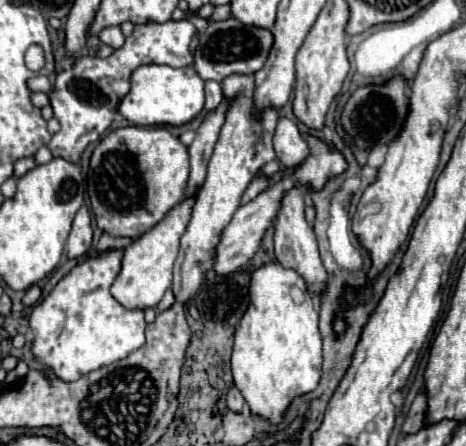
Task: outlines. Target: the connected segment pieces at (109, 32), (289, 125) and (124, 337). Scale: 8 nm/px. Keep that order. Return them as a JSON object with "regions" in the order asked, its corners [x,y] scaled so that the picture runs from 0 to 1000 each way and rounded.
{"regions":[[[[234,58],[230,67],[217,67],[217,72],[212,72],[212,90],[251,112],[255,103],[264,103],[268,81],[264,81],[264,72],[260,72],[255,58]]],[[[599,260],[599,274],[586,300],[586,327],[599,363],[616,377],[650,363],[663,345],[663,327],[642,300],[637,278],[612,260]]],[[[242,561],[208,578],[191,578],[174,592],[165,592],[114,650],[105,664],[97,664],[67,700],[62,726],[71,740],[71,771],[67,789],[71,798],[109,825],[118,843],[135,857],[161,857],[170,843],[191,839],[195,830],[208,830],[217,821],[234,821],[251,807],[273,803],[273,794],[298,785],[311,767],[311,717],[307,717],[307,695],[273,695],[264,691],[234,655],[255,601],[260,601],[260,578],[264,570]]]]}

